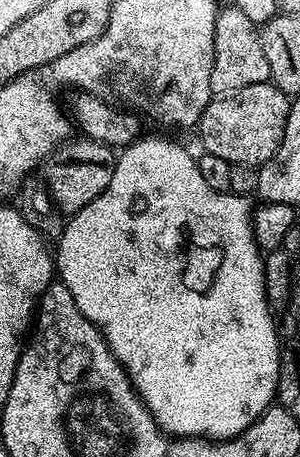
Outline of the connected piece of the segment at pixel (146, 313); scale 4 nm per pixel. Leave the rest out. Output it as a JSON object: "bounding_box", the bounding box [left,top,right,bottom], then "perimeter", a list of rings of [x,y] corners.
{"bounding_box":[55,136,282,441],"perimeter":[[[142,136],[131,145],[120,150],[115,171],[111,175],[111,183],[83,211],[72,214],[66,220],[65,230],[61,232],[55,248],[56,276],[71,291],[71,299],[79,306],[79,311],[95,323],[95,327],[109,345],[115,359],[125,368],[125,374],[133,382],[133,387],[140,395],[149,414],[161,428],[161,432],[174,438],[203,437],[214,441],[227,441],[238,437],[247,427],[256,423],[265,410],[274,404],[277,396],[277,380],[279,379],[279,363],[281,362],[282,338],[277,338],[277,325],[273,322],[274,310],[269,308],[269,300],[265,294],[263,279],[262,250],[257,248],[257,240],[253,234],[253,218],[247,215],[255,205],[252,200],[242,200],[242,194],[213,193],[197,166],[197,157],[189,154],[177,141],[168,141],[165,137]]]}

